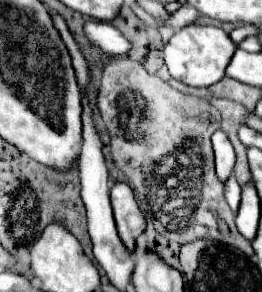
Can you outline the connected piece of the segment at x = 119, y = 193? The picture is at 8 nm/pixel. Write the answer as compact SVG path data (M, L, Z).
M115 182L111 188L111 208L113 208L113 216L115 216L115 224L117 224L117 232L119 238L123 240L123 244L135 244L137 236L141 236L145 232L145 218L133 198L133 190L125 184L125 182Z

